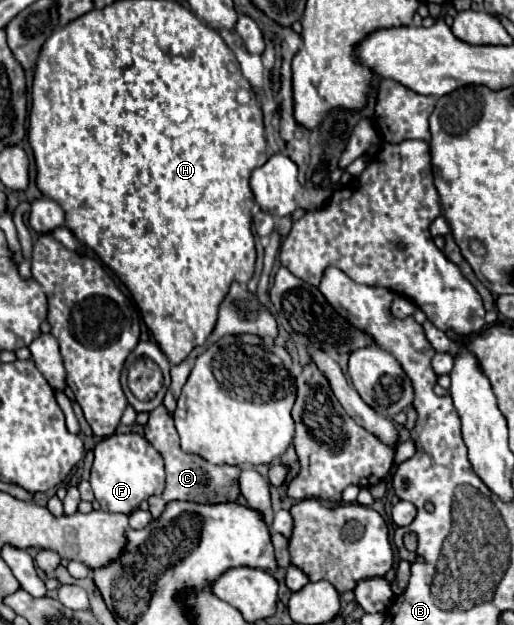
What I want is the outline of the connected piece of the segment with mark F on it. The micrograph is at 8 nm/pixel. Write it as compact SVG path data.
M113 434L95 446L95 462L91 468L91 486L95 500L103 512L131 514L153 494L161 494L165 486L161 454L139 434Z

